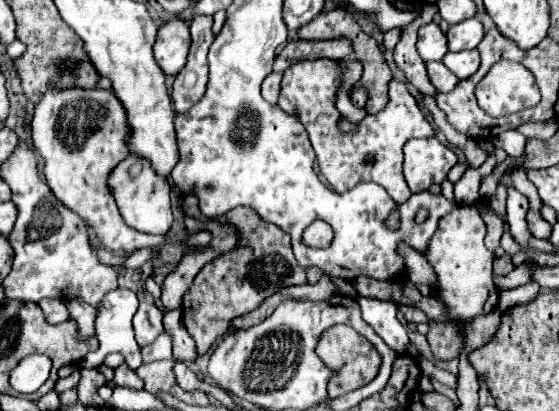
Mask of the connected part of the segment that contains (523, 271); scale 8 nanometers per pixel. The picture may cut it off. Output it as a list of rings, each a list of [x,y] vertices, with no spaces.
[[[522,264],[507,275],[493,276],[493,280],[498,289],[508,290],[531,282],[531,271],[528,265]]]

